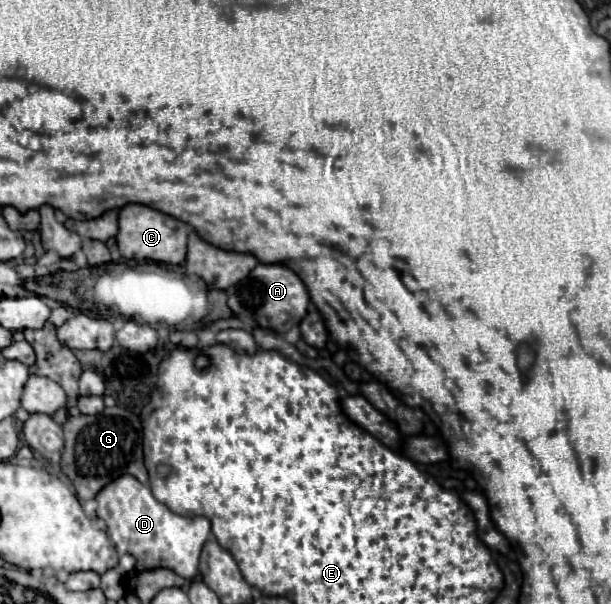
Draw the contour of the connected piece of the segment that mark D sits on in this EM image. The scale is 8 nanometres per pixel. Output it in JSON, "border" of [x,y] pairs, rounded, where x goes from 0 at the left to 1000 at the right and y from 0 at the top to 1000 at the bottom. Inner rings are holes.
{"border":[[[201,785],[178,798],[159,815],[155,828],[159,854],[175,864],[175,881],[188,907],[198,917],[208,914],[221,924],[221,950],[254,940],[273,940],[303,960],[316,960],[322,954],[326,917],[345,884],[345,868],[339,858],[309,858],[280,848],[270,834],[254,828],[244,805],[231,801],[214,785]]]}

